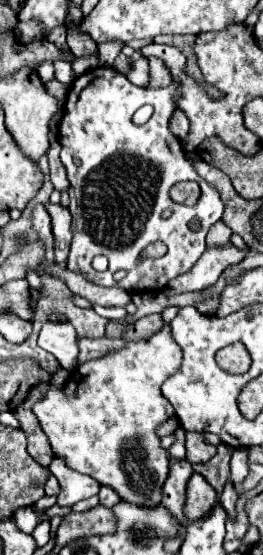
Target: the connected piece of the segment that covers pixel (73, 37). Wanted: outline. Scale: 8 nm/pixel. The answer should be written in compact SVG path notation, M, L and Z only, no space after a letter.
M70 26L68 28L68 46L70 46L70 50L72 50L72 54L76 58L96 52L96 42L86 34L80 34L78 26Z

